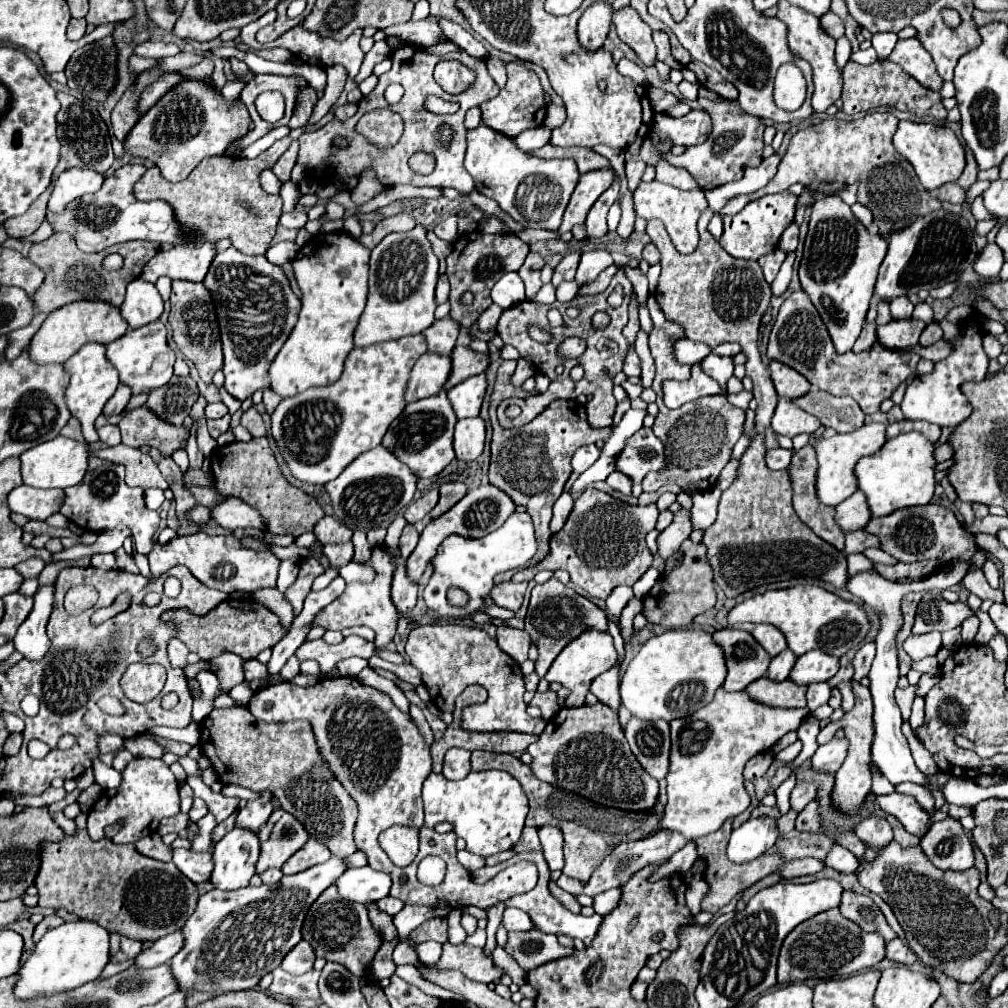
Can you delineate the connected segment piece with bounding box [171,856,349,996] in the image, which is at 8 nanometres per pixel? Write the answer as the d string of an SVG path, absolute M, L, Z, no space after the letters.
M331 856L331 860L293 876L283 876L271 886L261 884L257 888L245 886L231 892L211 890L203 894L193 916L181 930L185 946L171 958L171 970L179 990L189 996L195 990L229 992L257 986L259 980L273 972L287 952L301 942L301 926L309 906L347 868L347 860Z

